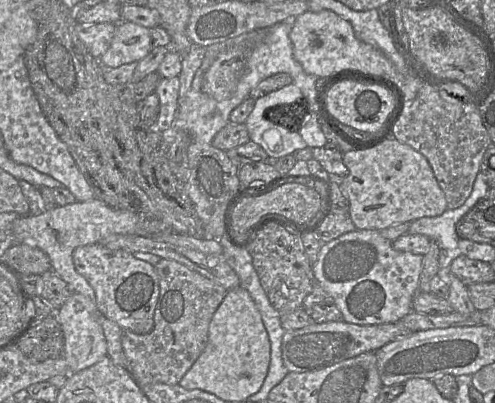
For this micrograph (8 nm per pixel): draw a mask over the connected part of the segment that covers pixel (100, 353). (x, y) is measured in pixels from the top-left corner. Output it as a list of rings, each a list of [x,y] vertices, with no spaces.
[[[74,292],[63,306],[55,312],[64,334],[65,358],[70,373],[85,370],[108,356],[107,341],[99,321],[99,311],[96,302],[88,297]]]

